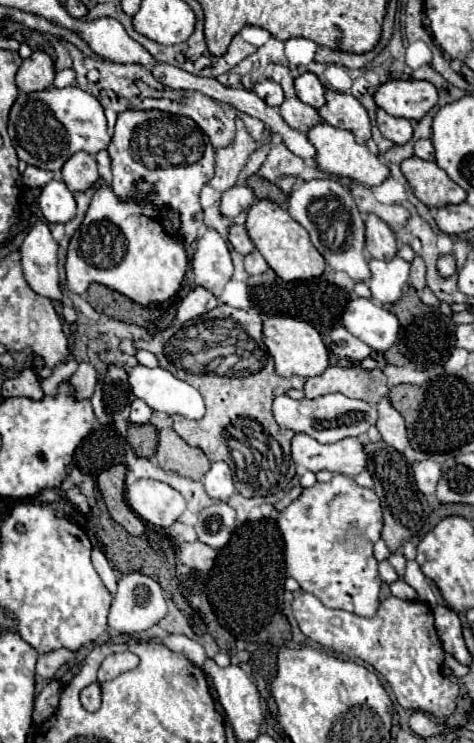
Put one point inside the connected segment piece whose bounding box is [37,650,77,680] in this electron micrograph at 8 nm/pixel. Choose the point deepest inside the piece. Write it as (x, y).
(48, 664)

